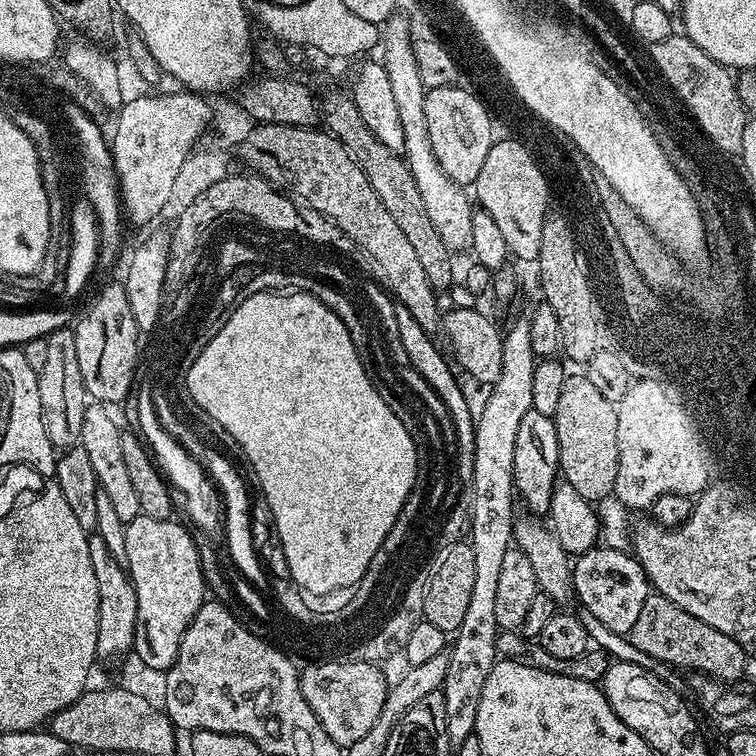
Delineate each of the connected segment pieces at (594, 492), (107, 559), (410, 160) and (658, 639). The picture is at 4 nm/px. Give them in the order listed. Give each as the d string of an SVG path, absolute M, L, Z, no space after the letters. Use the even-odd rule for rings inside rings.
M579 374L565 375L551 418L556 428L557 452L560 455L558 468L563 479L583 500L597 502L607 497L615 482L616 418L609 401L598 394L597 383Z
M98 534L89 535L90 566L94 569L94 579L98 581L98 642L96 658L102 665L116 664L124 655L133 651L134 630L136 629L136 607L138 598L128 577L125 565L110 554L106 542Z
M396 20L387 21L381 29L380 51L382 57L380 63L390 80L390 86L394 89L394 103L398 105L398 115L402 117L402 134L404 135L404 150L402 159L413 175L417 183L418 192L421 194L422 205L430 222L433 223L438 237L452 254L458 254L472 243L470 238L470 218L474 211L473 201L463 187L454 184L450 177L442 170L440 163L432 153L426 122L424 121L424 94L425 86L418 74L414 38L406 29L404 23Z
M649 594L646 602L642 602L642 610L638 610L626 640L652 660L661 660L676 668L688 668L689 673L703 672L716 682L740 682L736 680L743 678L744 667L749 660L744 648L738 646L730 634L722 634L722 630L706 626L702 618L694 618L694 614L682 610L682 606L659 594Z

